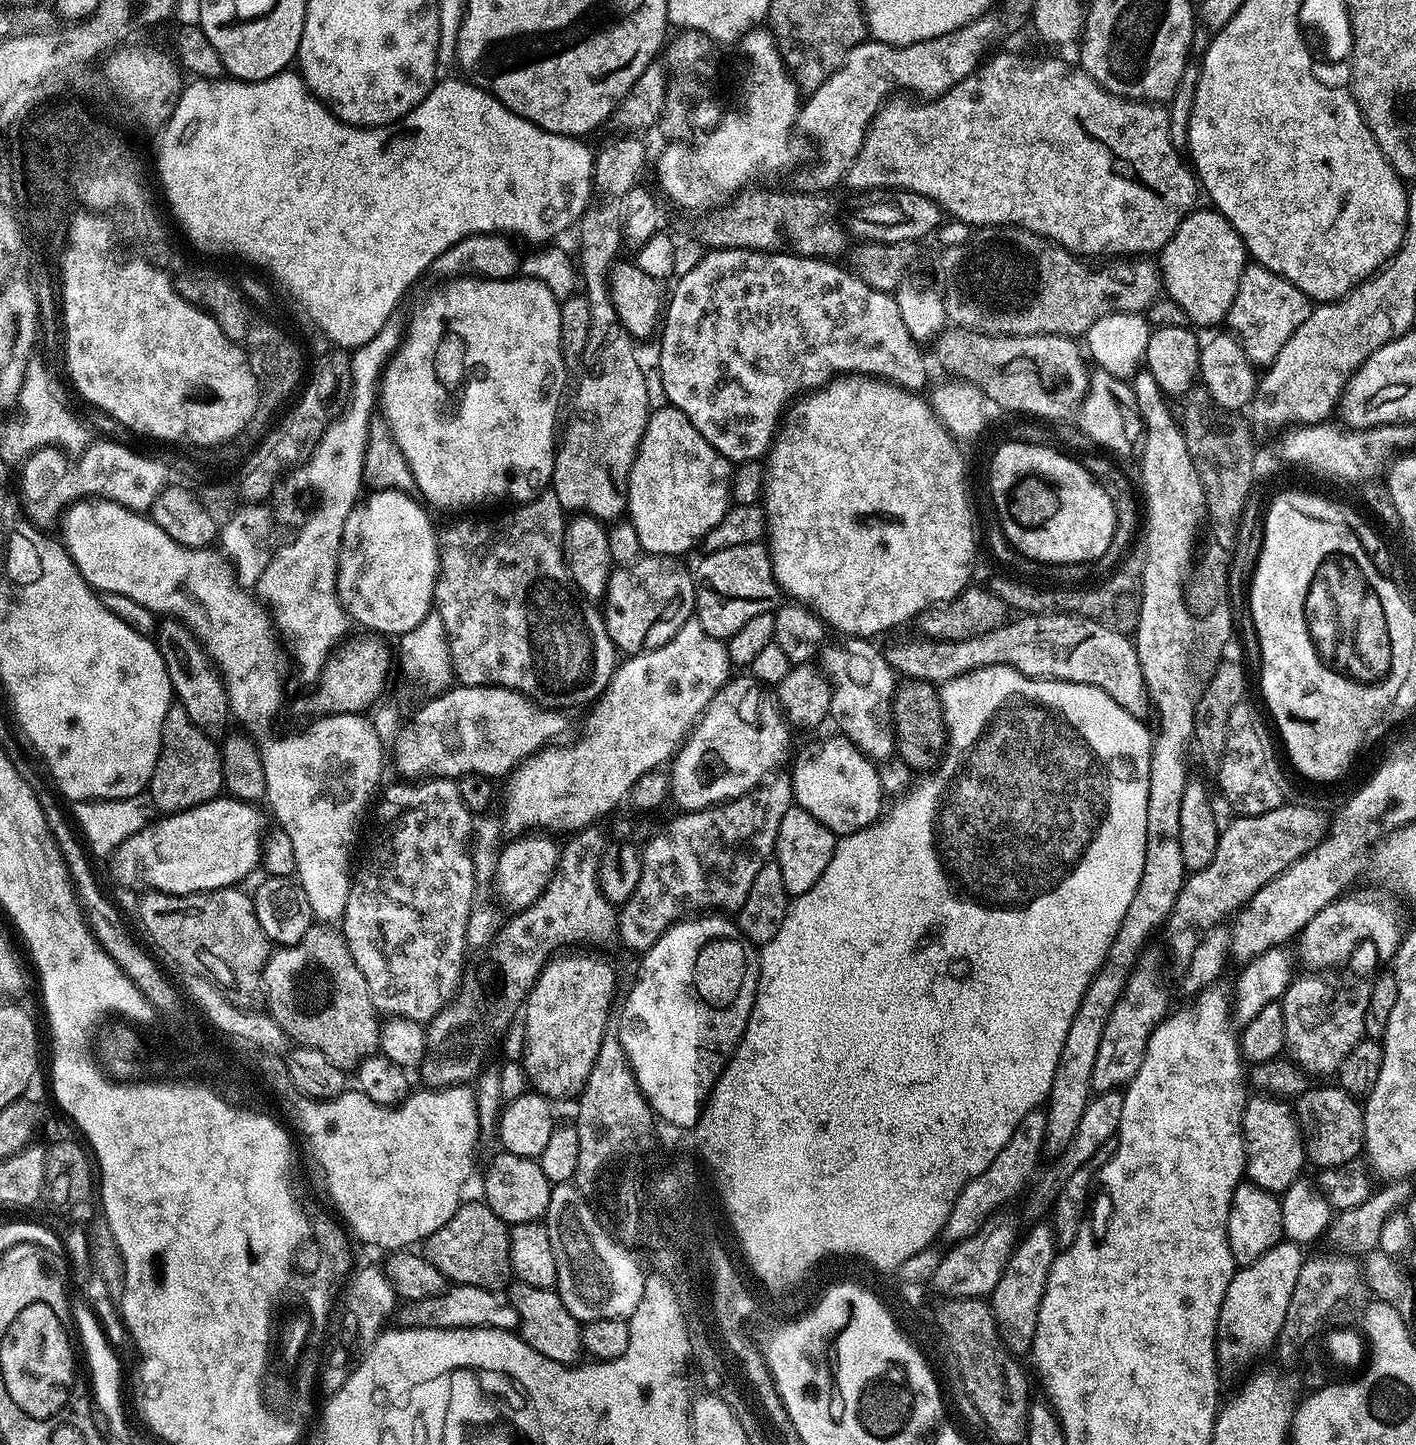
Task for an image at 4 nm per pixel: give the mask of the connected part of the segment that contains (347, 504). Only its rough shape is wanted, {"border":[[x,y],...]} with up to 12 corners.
{"border":[[387,320],[351,353],[353,393],[275,517],[298,527],[256,592],[306,678],[349,631],[336,593],[362,496],[376,387],[402,336]]}

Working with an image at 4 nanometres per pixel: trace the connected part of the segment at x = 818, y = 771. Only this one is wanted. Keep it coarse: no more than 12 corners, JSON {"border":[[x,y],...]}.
{"border":[[845,736],[806,745],[795,803],[841,837],[881,819],[877,765]]}

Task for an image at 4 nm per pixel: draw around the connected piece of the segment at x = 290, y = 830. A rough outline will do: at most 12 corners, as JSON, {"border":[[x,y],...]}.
{"border":[[324,714],[262,748],[266,804],[320,922],[344,915],[386,748]]}

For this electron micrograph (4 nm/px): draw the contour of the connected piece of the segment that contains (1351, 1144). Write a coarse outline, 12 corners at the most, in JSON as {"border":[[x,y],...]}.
{"border":[[1338,1086],[1295,1097],[1304,1155],[1317,1169],[1364,1150],[1361,1101]]}

